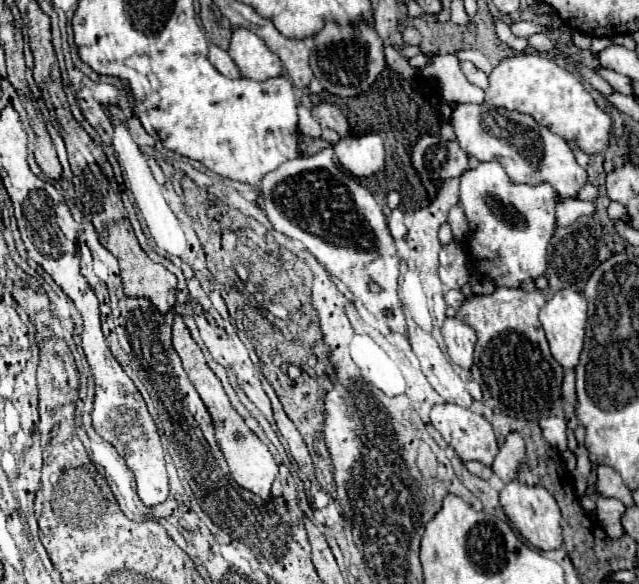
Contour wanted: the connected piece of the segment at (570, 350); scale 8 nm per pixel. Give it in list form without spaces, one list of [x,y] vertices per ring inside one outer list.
[[[570,288],[556,292],[546,306],[540,310],[540,322],[544,326],[546,338],[550,342],[552,356],[562,364],[562,368],[574,368],[578,364],[582,344],[584,344],[584,328],[586,328],[586,298]]]

